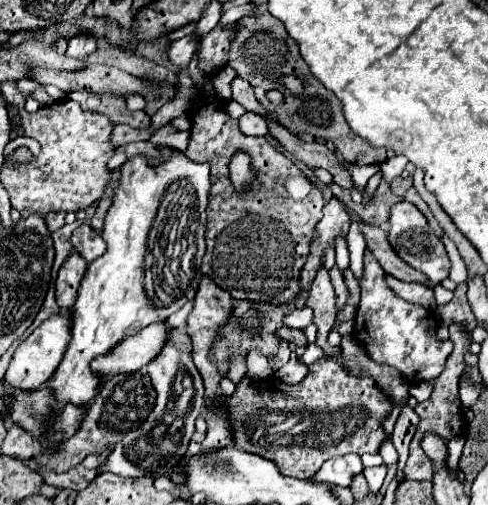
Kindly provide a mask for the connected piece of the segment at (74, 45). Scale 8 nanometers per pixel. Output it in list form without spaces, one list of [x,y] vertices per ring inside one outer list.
[[[79,32],[73,38],[69,38],[69,48],[67,48],[67,56],[75,56],[75,58],[83,58],[87,54],[91,54],[97,48],[97,38],[91,32]]]

